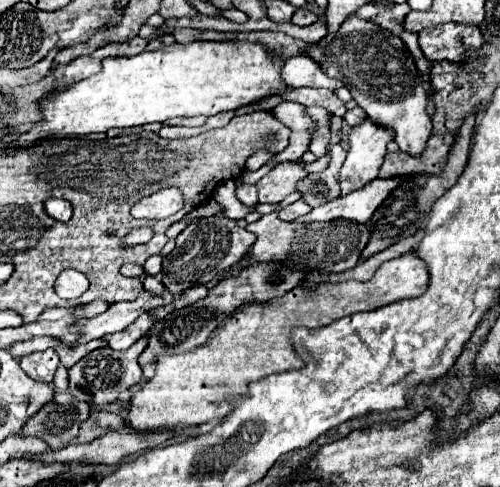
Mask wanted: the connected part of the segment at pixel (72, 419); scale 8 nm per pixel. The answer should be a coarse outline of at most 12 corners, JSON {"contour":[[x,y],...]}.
{"contour":[[56,392],[20,434],[60,450],[78,436],[90,404]]}

